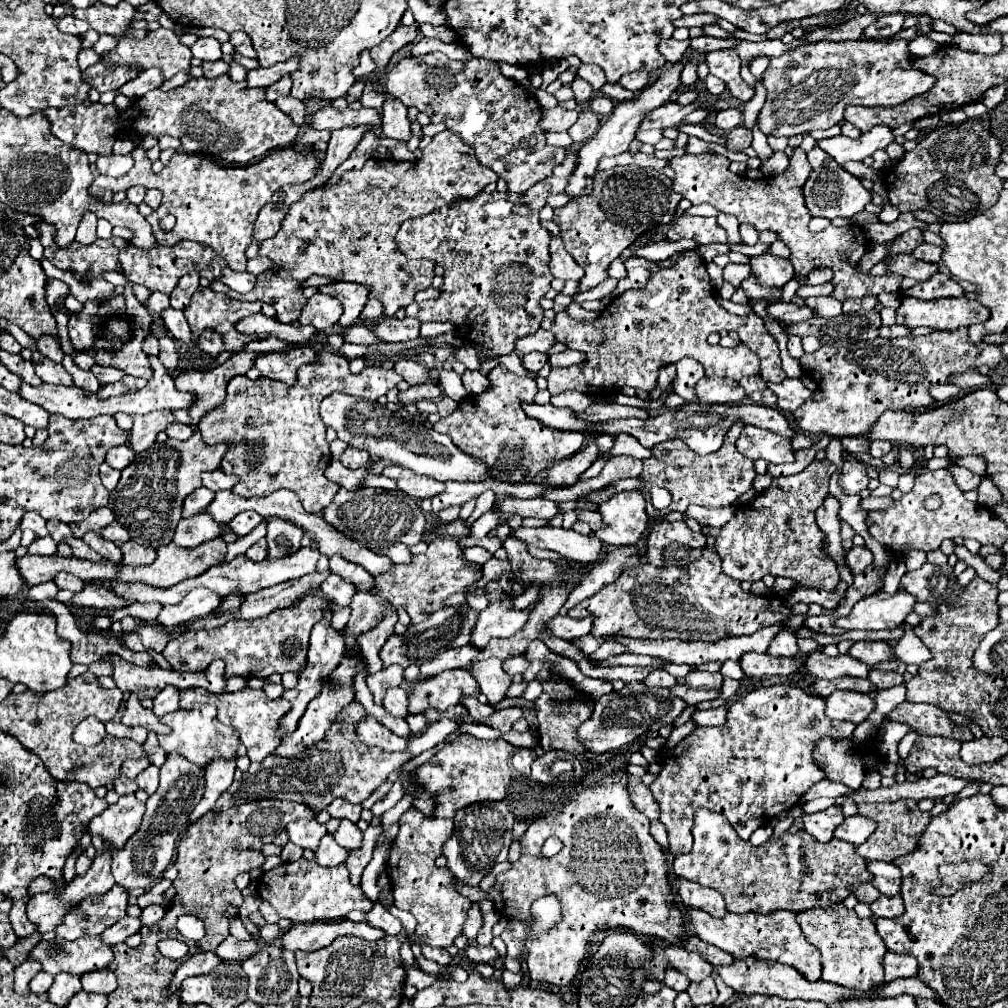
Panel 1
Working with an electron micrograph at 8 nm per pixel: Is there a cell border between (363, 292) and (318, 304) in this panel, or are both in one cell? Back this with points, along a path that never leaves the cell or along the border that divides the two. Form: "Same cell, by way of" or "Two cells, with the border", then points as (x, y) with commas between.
Two cells, with the border (319, 292), (330, 295), (332, 298), (337, 298), (342, 303), (344, 311), (338, 324)

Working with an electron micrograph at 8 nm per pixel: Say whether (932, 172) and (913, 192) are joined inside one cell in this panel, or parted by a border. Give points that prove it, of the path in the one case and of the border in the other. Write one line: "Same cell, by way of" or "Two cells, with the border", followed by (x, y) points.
Same cell, by way of (920, 183)

